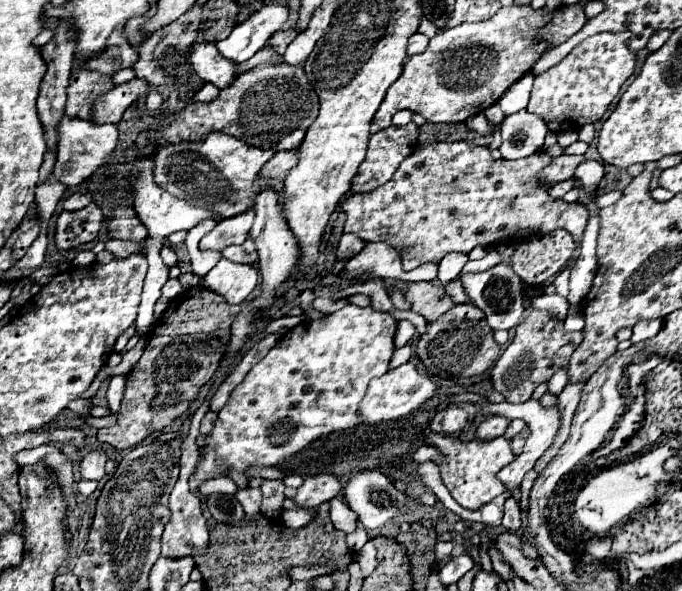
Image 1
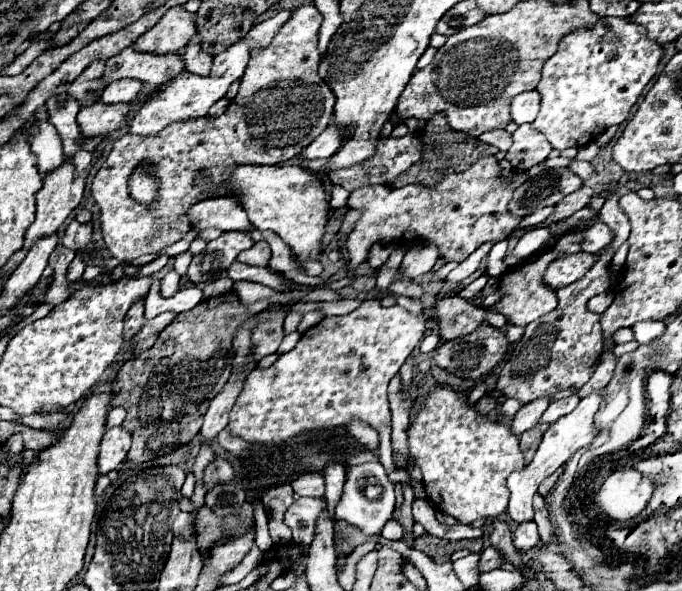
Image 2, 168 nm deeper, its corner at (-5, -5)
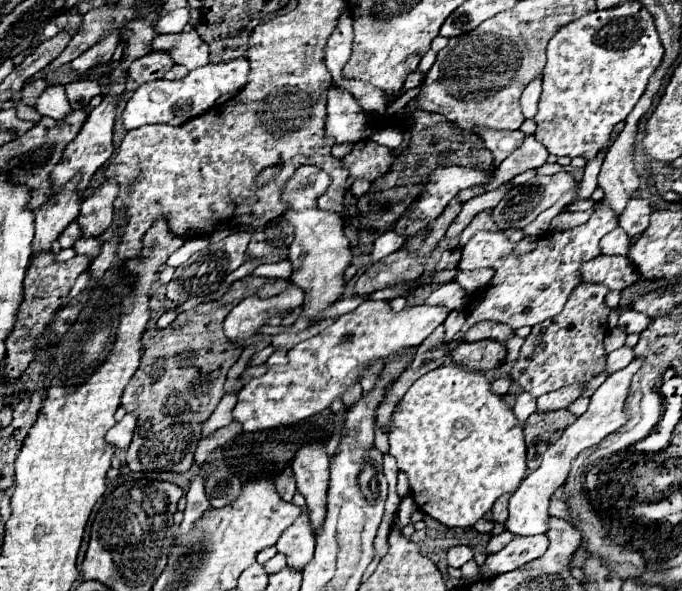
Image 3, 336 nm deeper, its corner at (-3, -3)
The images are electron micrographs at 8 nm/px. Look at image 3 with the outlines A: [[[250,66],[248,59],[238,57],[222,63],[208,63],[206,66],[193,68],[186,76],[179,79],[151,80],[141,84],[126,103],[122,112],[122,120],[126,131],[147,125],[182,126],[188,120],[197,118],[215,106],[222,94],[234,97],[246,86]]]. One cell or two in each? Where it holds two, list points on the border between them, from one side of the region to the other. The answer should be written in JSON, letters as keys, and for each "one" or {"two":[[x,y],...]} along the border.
{"A":"one"}

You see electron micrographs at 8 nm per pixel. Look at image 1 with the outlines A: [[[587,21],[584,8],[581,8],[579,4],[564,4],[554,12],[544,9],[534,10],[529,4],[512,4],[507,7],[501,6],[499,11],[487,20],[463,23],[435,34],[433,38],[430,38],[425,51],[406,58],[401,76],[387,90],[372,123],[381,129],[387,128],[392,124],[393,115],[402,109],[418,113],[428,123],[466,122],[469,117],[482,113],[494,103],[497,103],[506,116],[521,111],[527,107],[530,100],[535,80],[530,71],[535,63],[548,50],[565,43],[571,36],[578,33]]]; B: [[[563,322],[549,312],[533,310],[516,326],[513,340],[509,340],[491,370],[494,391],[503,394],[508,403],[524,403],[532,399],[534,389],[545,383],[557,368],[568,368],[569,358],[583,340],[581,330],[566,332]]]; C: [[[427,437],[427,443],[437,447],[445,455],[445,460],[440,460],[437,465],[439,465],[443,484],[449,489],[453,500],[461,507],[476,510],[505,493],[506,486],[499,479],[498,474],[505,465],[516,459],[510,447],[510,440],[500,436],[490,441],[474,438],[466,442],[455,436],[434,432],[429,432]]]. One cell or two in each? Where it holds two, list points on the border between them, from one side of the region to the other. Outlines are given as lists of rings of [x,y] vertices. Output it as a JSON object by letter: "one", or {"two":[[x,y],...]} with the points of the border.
{"A":{"two":[[529,72],[527,71],[523,74],[496,102]]},"B":"one","C":"one"}

